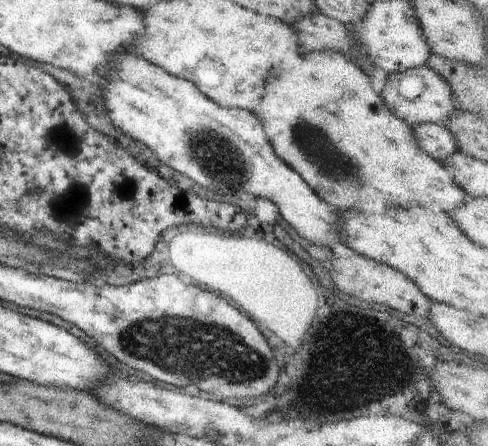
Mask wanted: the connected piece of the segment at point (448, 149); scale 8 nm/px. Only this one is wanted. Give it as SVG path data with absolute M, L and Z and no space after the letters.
M422 123L412 125L411 128L419 147L434 160L444 162L459 150L454 135L444 124Z

